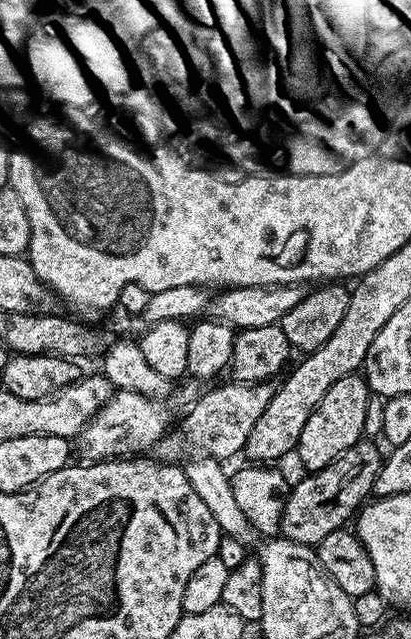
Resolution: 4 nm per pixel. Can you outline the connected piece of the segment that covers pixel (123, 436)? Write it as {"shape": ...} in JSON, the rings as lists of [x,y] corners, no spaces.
{"shape":[[[119,389],[110,396],[108,403],[98,409],[94,419],[86,424],[76,438],[76,449],[83,453],[87,462],[108,461],[111,459],[126,459],[131,455],[142,455],[145,449],[150,449],[159,444],[162,438],[167,436],[170,420],[174,413],[166,406],[167,402],[162,399],[145,397],[136,391],[124,391]]]}

